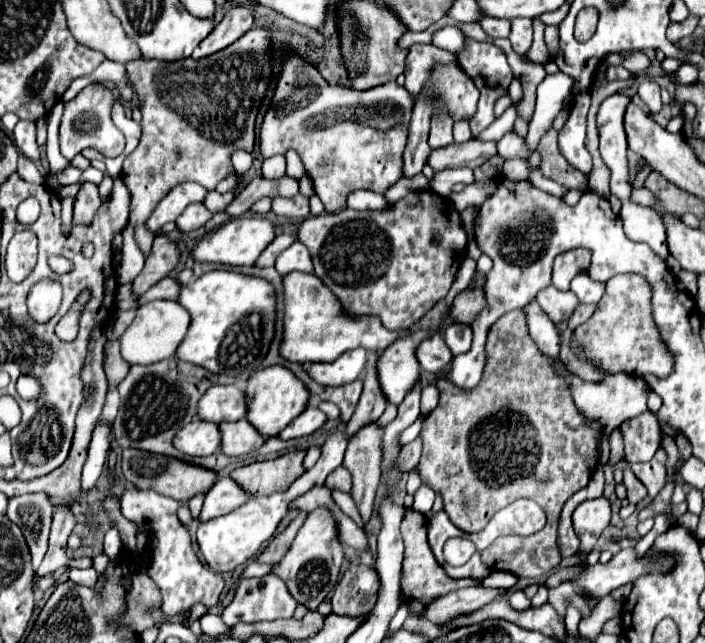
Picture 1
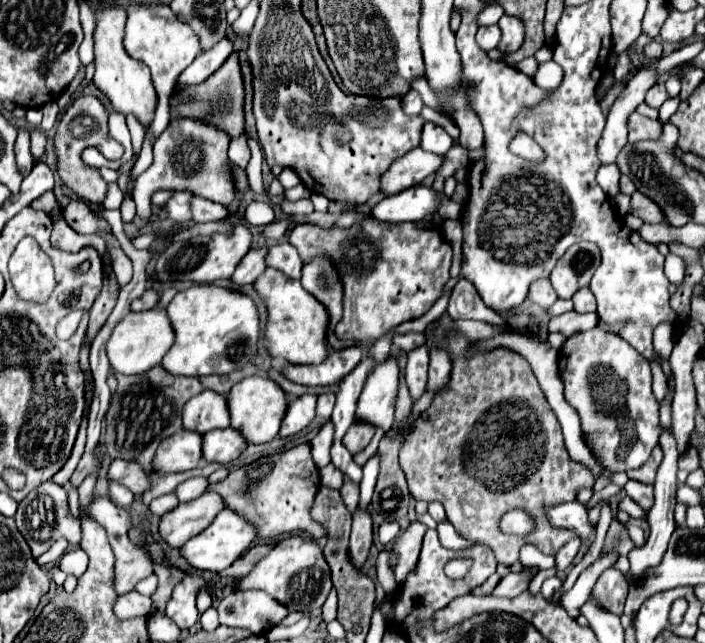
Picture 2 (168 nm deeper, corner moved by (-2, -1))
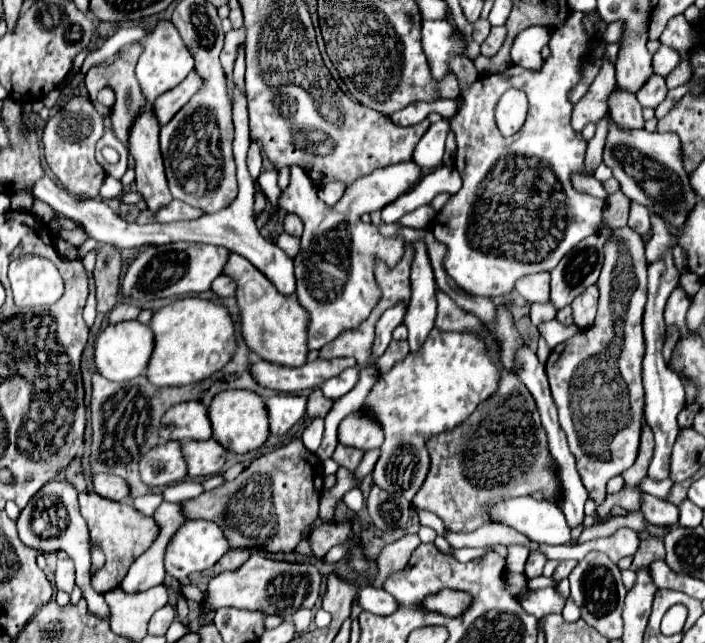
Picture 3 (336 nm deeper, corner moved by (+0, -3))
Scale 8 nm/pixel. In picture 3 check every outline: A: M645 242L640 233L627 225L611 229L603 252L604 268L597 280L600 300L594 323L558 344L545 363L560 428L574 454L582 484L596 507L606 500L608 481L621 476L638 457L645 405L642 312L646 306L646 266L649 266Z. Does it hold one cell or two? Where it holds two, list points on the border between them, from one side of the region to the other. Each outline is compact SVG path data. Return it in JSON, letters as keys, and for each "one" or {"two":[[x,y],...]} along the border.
{"A":"one"}

